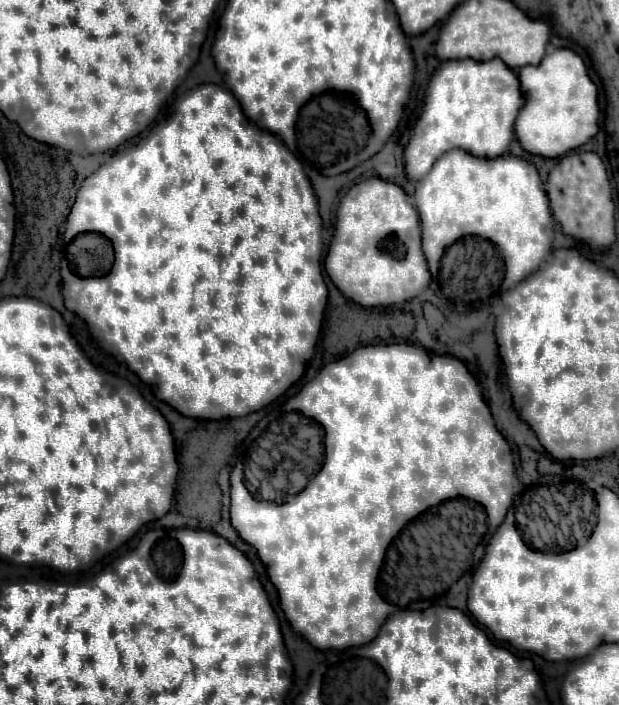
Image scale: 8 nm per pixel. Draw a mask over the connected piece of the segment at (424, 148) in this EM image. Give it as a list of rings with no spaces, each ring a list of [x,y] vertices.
[[[499,58],[487,62],[451,60],[433,74],[423,112],[415,124],[413,136],[403,152],[405,174],[409,180],[421,180],[435,160],[451,148],[479,154],[479,158],[499,158],[513,138],[513,122],[523,106],[517,74]]]

